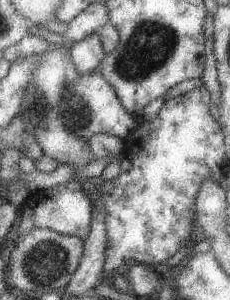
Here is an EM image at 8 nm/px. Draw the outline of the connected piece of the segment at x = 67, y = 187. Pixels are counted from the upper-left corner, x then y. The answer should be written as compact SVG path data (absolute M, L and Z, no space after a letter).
M66 181L49 189L30 192L20 205L18 214L19 236L30 229L50 229L63 235L72 235L83 241L88 234L91 219L91 202L81 188L81 182Z

